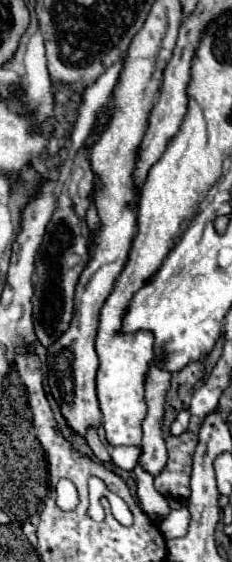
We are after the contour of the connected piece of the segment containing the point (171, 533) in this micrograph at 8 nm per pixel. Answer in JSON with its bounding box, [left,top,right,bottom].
[160,508,190,540]

